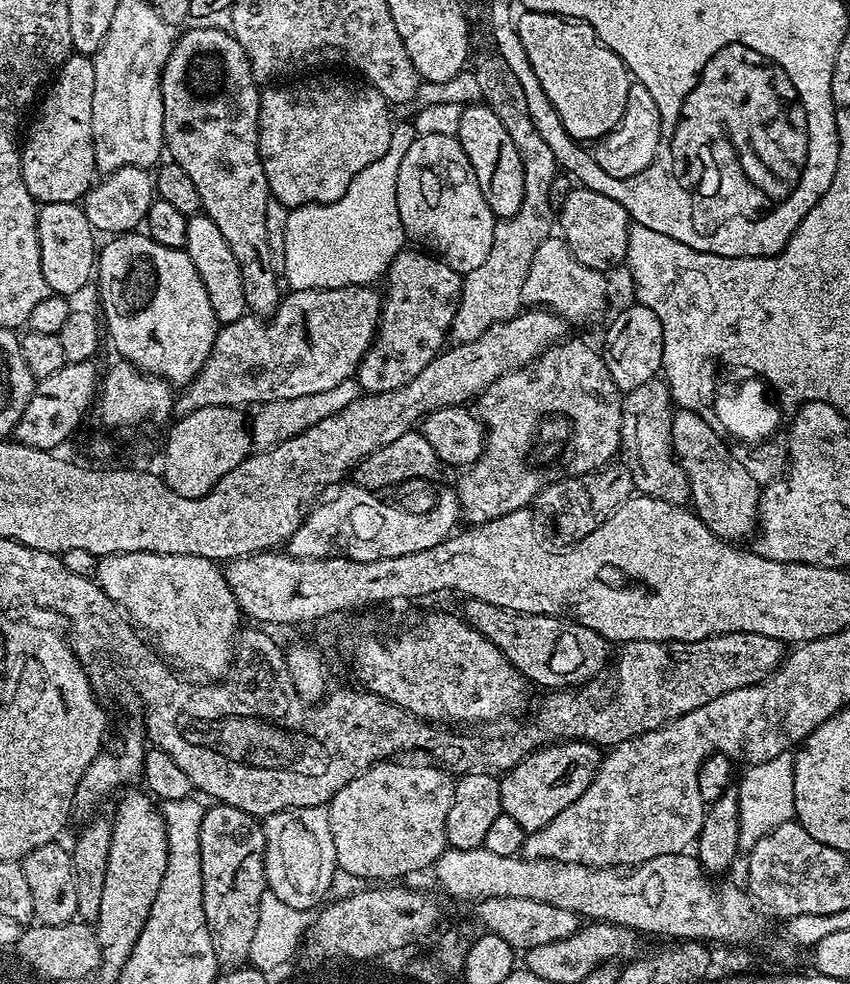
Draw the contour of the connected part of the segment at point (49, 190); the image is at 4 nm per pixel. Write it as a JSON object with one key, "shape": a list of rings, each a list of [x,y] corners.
{"shape":[[[79,54],[69,56],[60,65],[51,83],[47,85],[47,92],[48,97],[44,101],[43,99],[39,101],[40,109],[36,112],[36,121],[28,128],[28,137],[23,137],[22,140],[20,149],[22,182],[26,182],[26,190],[30,190],[30,194],[40,204],[54,202],[74,204],[83,201],[84,195],[84,199],[89,195],[98,176],[94,162],[94,130],[92,129],[92,99],[94,98],[92,56]]]}

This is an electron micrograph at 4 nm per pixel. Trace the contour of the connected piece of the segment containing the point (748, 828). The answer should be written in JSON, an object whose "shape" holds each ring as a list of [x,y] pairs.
{"shape":[[[792,752],[778,754],[770,762],[745,767],[744,777],[738,780],[740,797],[740,846],[751,850],[770,830],[782,826],[796,815],[794,806],[794,756]]]}

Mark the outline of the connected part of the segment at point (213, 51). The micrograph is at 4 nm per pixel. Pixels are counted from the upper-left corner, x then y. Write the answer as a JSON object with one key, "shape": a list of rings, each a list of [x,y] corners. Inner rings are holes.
{"shape":[[[196,26],[200,28],[192,28],[189,32],[184,32],[175,37],[172,45],[172,53],[164,67],[164,73],[160,79],[160,89],[162,90],[162,102],[164,103],[164,146],[170,160],[178,166],[182,166],[186,170],[187,177],[194,182],[195,189],[201,199],[201,209],[203,215],[209,216],[214,222],[214,226],[218,226],[218,230],[222,230],[222,238],[226,238],[226,242],[230,245],[230,250],[234,254],[234,259],[238,261],[238,270],[242,270],[242,294],[246,294],[246,306],[248,312],[255,314],[261,318],[267,318],[276,311],[276,307],[281,302],[282,291],[280,292],[280,284],[282,288],[281,277],[274,270],[274,262],[270,262],[270,242],[266,238],[266,202],[270,198],[268,191],[268,183],[266,182],[266,174],[264,167],[260,161],[260,94],[261,89],[256,83],[254,74],[250,70],[250,62],[246,58],[246,50],[242,50],[242,46],[238,46],[238,42],[232,36],[231,31],[220,28],[208,28],[212,26]]]}

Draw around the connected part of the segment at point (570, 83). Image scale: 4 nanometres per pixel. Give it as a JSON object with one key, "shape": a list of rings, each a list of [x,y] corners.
{"shape":[[[521,11],[515,17],[514,27],[522,42],[522,50],[526,50],[528,65],[538,74],[538,82],[542,86],[544,96],[550,98],[554,110],[558,110],[558,118],[562,118],[562,126],[574,140],[581,142],[597,142],[610,134],[620,124],[626,110],[627,92],[633,81],[630,79],[628,67],[598,38],[596,31],[582,20],[574,20],[566,16],[555,16],[549,12]]]}

